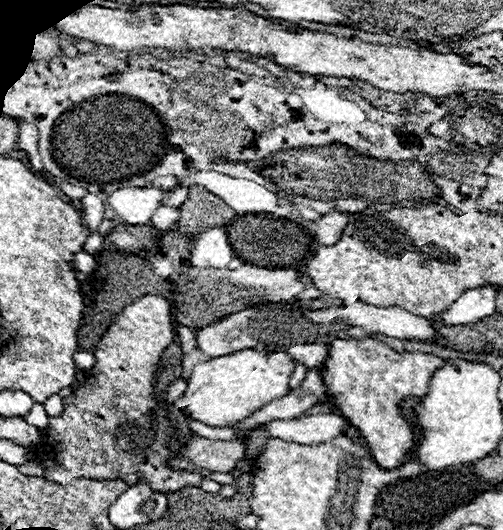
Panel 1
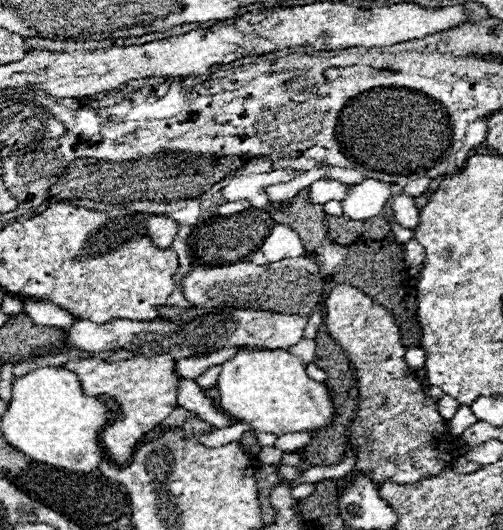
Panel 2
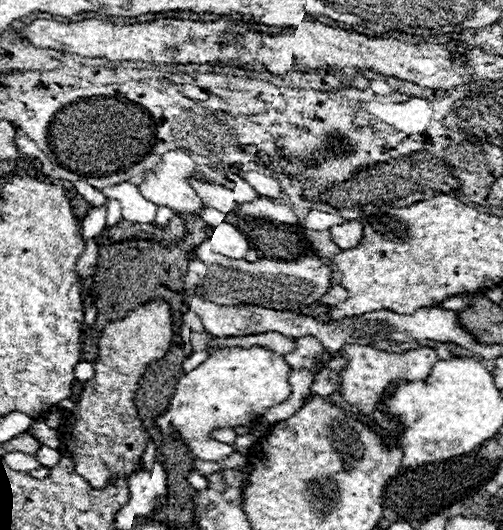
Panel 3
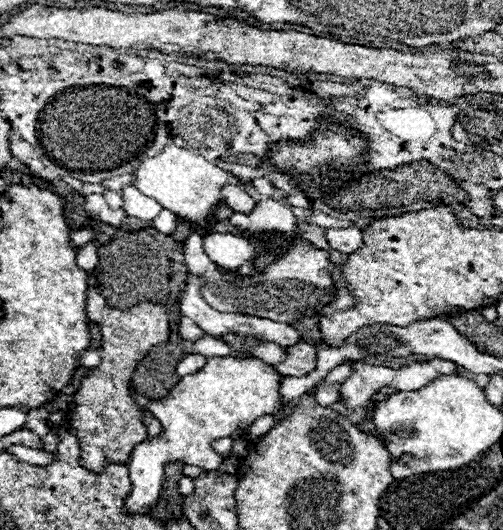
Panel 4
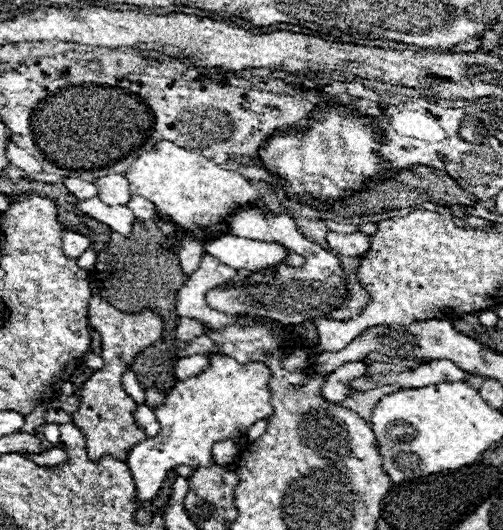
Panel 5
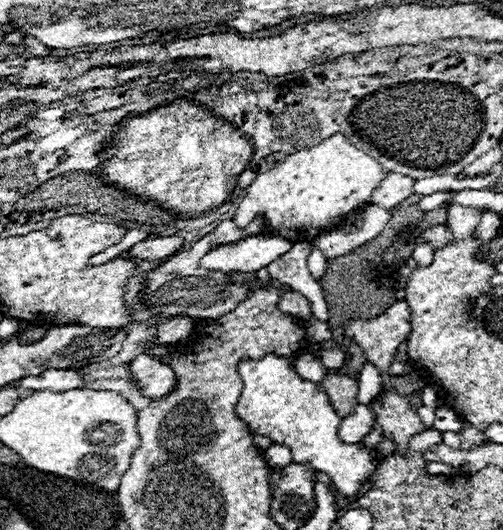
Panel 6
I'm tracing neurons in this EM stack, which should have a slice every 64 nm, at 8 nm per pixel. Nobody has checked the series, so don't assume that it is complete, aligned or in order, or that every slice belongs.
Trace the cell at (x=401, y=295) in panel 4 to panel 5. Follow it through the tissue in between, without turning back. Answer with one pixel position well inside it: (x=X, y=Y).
(x=421, y=266)

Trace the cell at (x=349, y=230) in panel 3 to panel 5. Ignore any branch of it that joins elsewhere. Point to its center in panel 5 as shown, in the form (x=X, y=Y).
(x=352, y=244)

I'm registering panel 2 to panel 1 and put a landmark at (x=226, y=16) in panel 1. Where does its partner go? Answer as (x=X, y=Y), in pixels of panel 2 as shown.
(x=270, y=14)

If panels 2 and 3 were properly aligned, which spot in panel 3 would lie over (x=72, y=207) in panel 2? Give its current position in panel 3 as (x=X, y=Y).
(x=430, y=198)

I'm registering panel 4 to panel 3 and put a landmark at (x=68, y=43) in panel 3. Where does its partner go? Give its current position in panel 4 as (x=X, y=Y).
(x=69, y=29)

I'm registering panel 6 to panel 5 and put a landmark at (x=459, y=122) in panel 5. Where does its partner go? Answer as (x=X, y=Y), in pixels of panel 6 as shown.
(x=41, y=125)

